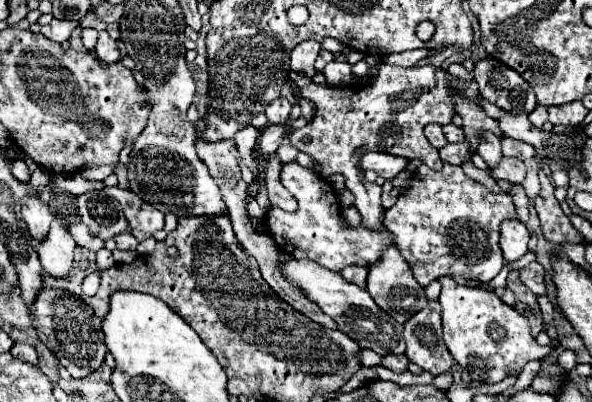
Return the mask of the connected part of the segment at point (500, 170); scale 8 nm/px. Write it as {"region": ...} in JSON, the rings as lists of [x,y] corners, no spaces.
{"region":[[[503,157],[501,163],[497,165],[497,171],[489,169],[493,179],[505,179],[509,183],[523,183],[525,175],[527,175],[527,167],[521,159],[507,159]]]}

